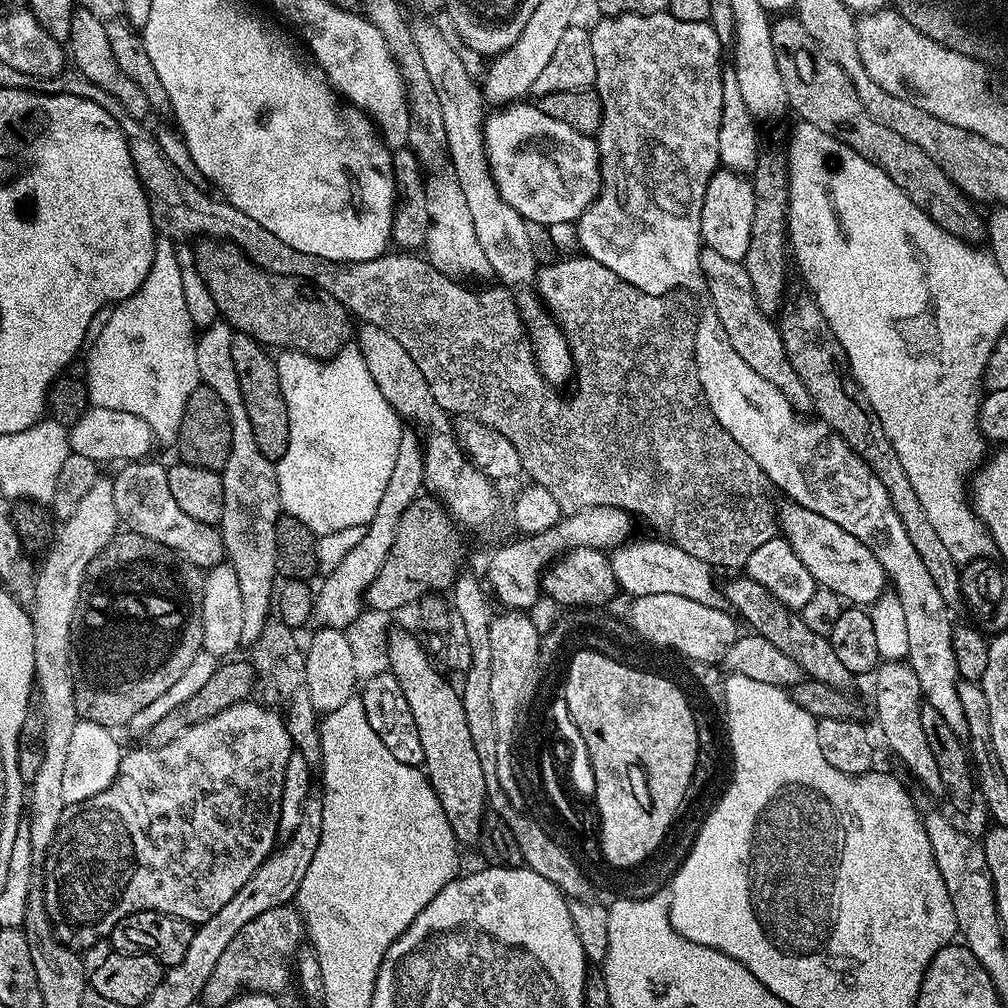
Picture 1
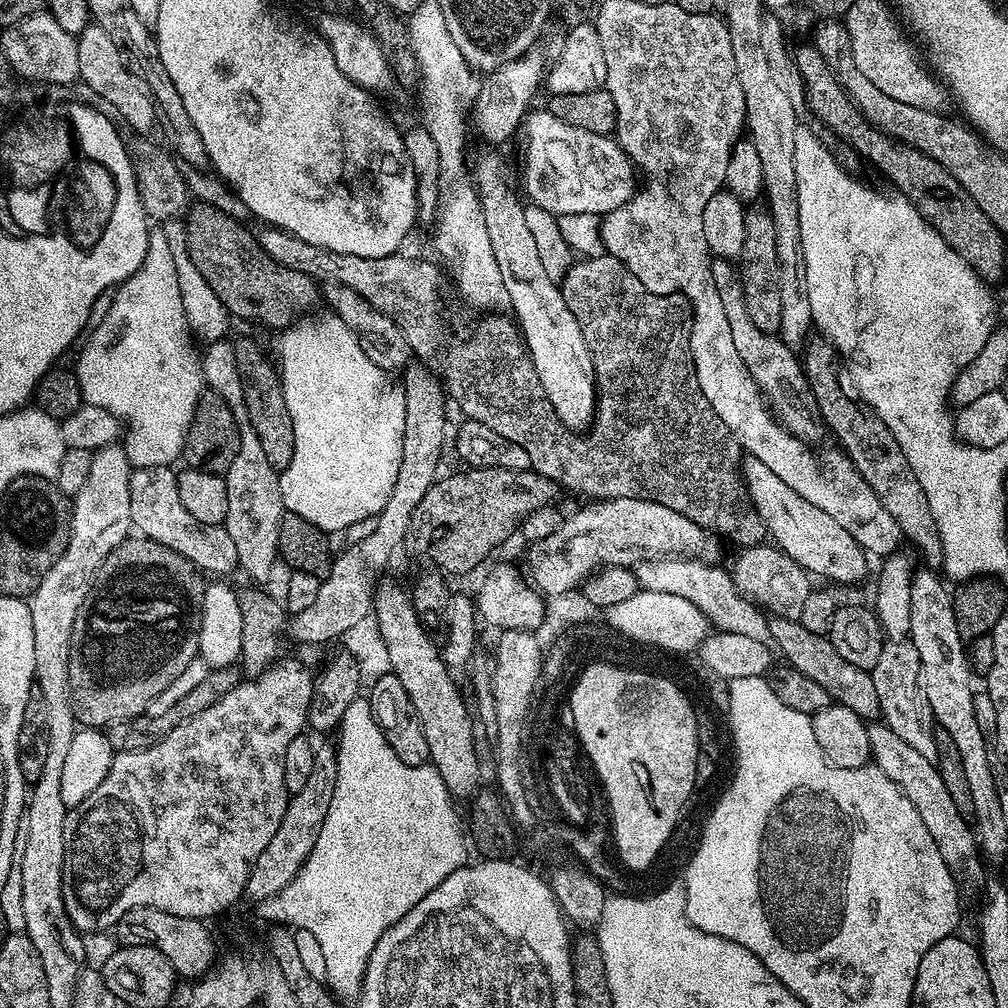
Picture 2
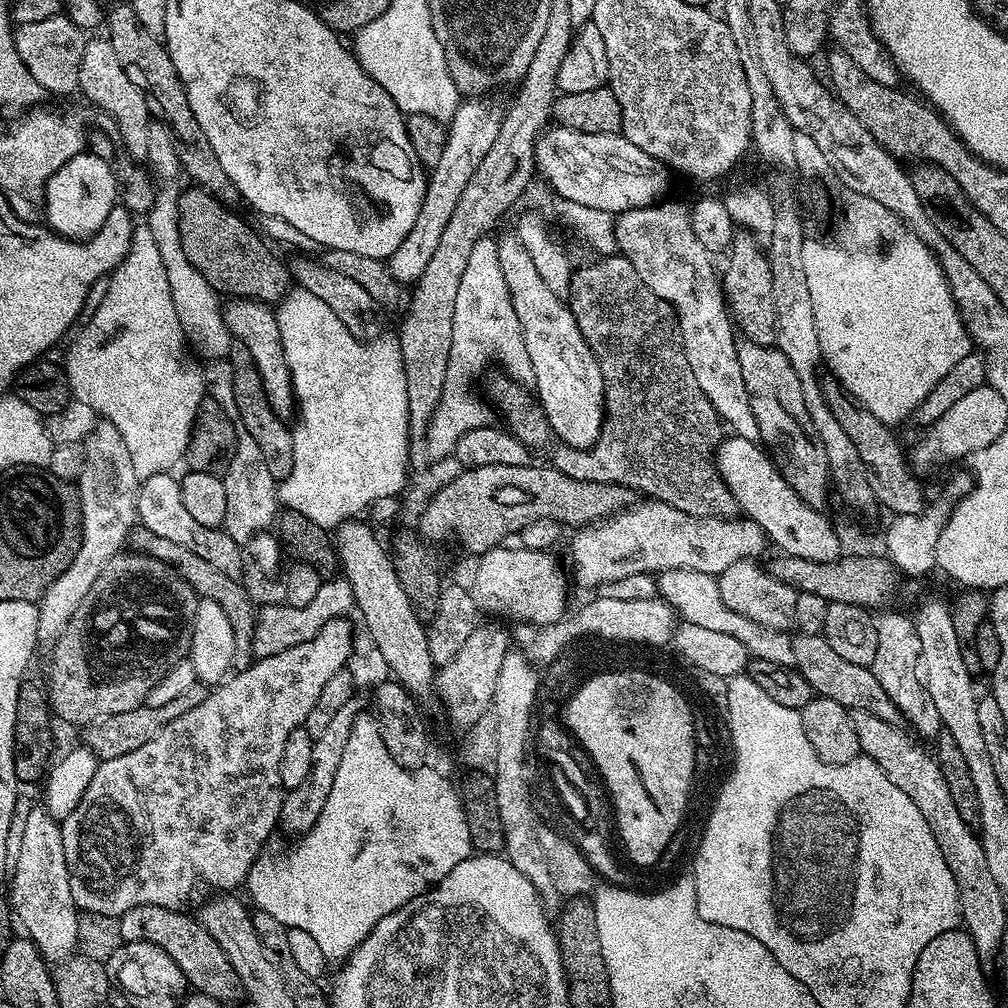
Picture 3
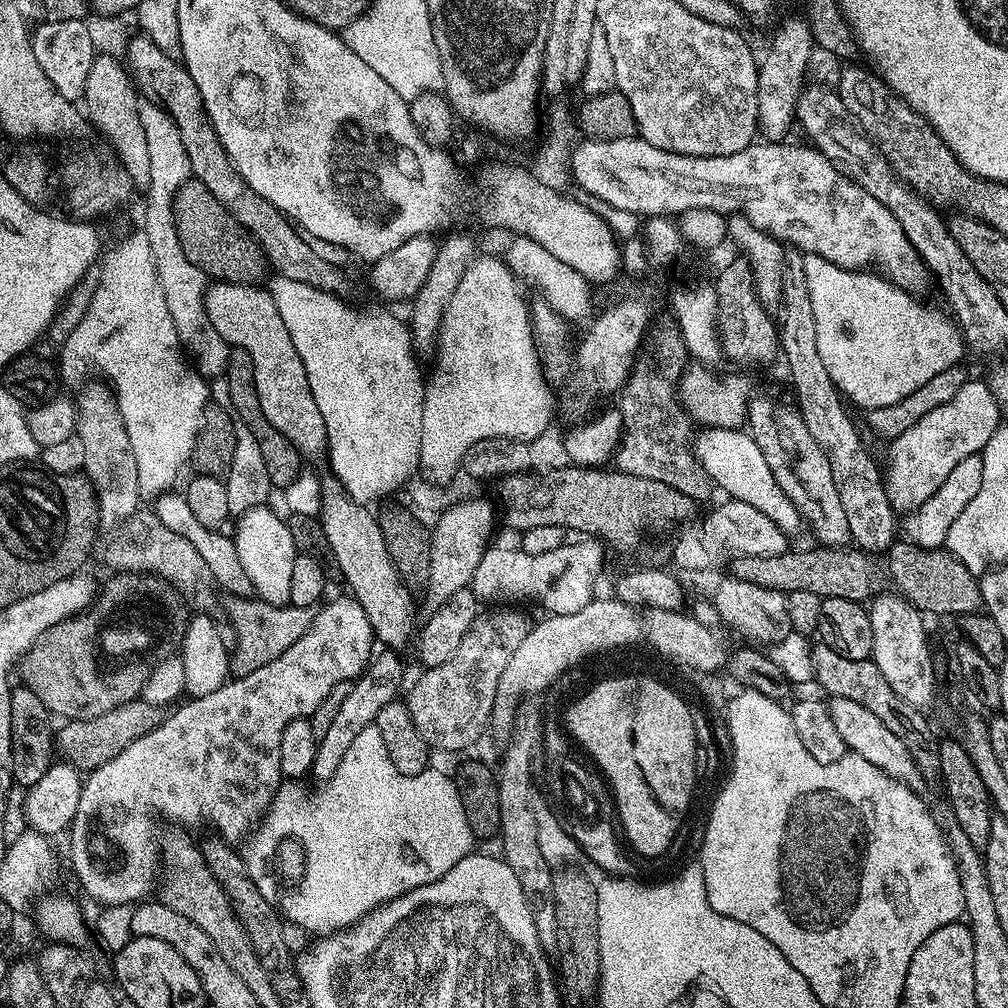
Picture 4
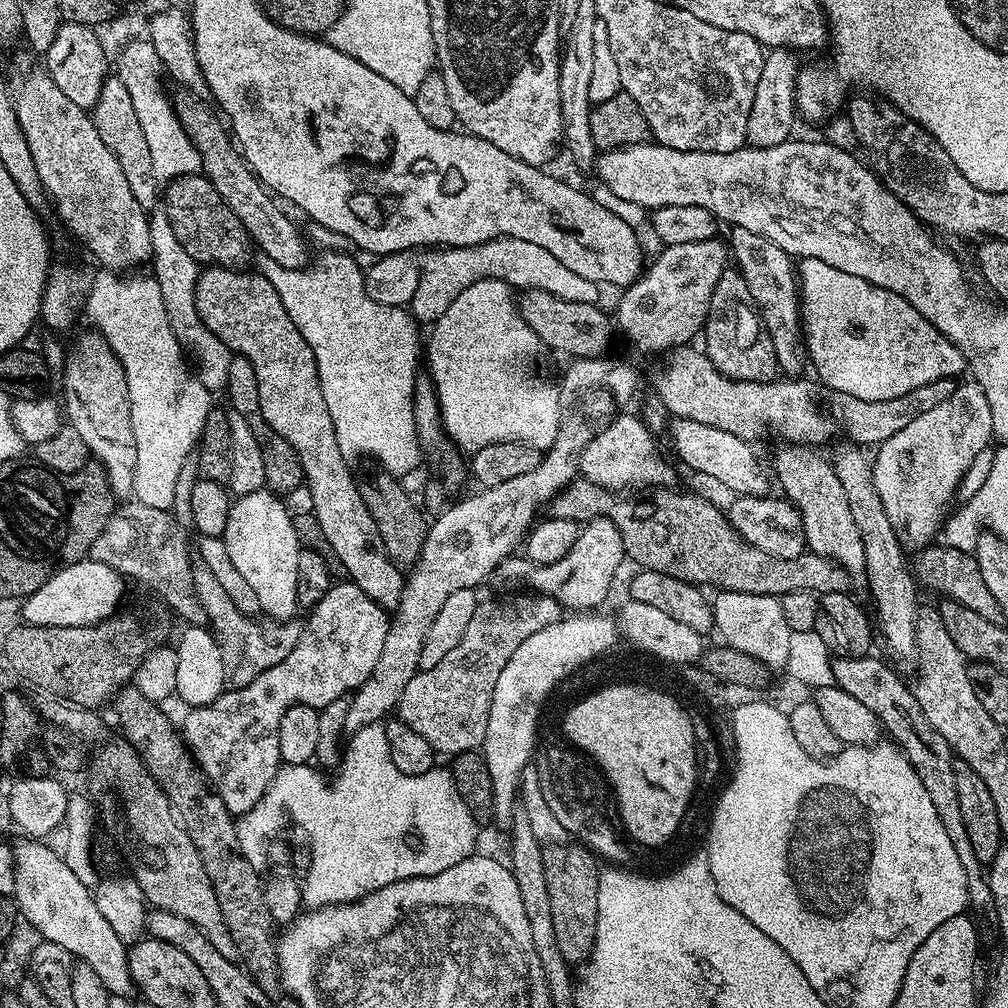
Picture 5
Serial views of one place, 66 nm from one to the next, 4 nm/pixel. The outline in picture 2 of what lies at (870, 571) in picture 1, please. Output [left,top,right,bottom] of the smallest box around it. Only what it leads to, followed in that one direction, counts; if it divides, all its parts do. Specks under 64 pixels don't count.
[742,456,869,584]

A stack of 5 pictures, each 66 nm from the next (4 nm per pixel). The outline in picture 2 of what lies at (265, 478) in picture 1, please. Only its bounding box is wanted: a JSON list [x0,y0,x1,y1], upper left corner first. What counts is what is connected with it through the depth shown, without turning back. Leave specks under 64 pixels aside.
[223,435,286,582]

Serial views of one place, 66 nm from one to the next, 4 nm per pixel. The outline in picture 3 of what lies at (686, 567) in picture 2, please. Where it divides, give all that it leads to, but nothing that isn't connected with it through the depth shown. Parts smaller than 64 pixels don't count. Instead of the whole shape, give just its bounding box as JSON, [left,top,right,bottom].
[658,568,794,668]

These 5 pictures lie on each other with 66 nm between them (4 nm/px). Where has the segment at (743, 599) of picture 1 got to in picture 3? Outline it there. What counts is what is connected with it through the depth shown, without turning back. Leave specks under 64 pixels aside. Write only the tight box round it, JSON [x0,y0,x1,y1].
[793,635,901,725]

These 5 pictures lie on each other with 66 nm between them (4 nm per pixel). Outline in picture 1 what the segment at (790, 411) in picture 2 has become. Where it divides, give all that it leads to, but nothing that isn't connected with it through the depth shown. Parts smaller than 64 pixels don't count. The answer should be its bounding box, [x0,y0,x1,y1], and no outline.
[700,247,812,413]

